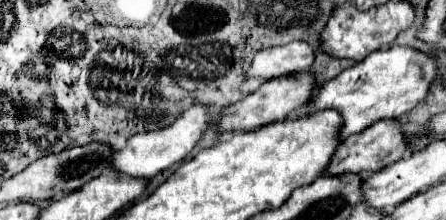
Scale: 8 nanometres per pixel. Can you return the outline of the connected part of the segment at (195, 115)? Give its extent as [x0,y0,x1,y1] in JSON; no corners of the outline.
[109,105,211,179]

